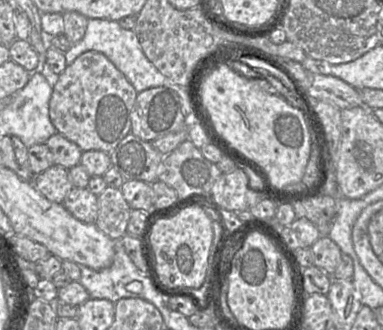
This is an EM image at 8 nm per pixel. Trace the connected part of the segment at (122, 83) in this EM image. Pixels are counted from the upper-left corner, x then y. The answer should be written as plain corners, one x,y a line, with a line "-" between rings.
87,51
58,76
49,102
49,117
57,132
77,144
83,152
103,151
109,154
131,132
130,114
137,94
124,74
104,54

